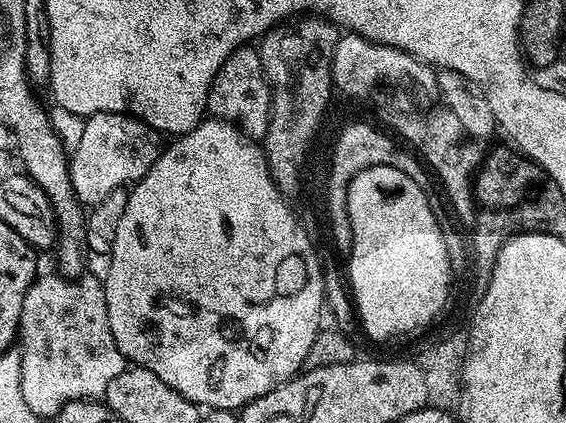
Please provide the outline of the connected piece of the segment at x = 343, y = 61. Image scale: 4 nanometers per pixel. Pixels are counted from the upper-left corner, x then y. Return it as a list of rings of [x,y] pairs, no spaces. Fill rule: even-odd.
[[[343,33],[338,39],[334,54],[330,58],[330,76],[335,91],[347,94],[347,99],[362,100],[366,94],[366,86],[374,82],[374,78],[411,78],[418,86],[433,91],[438,85],[437,73],[431,67],[421,63],[412,55],[406,54],[395,46],[384,46],[381,42],[370,42],[359,34]]]

